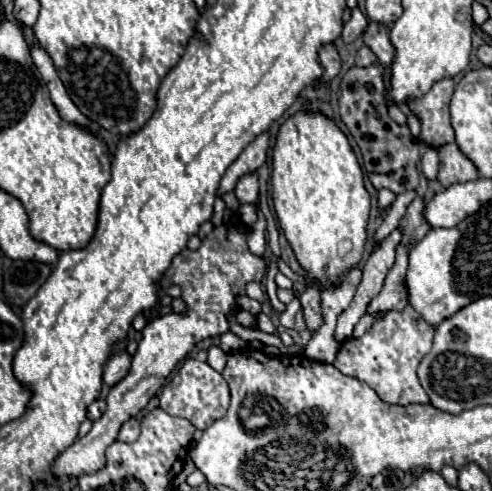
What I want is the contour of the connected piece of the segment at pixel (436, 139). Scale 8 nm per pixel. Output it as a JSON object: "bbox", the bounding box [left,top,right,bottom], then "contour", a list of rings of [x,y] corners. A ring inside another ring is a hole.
{"bbox":[406,78,456,148],"contour":[[[444,78],[422,98],[408,98],[406,102],[408,108],[420,118],[420,142],[430,148],[440,148],[456,138],[450,122],[450,98],[454,94],[454,86],[452,78]]]}

